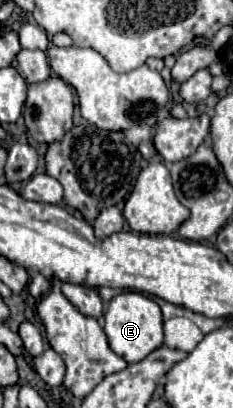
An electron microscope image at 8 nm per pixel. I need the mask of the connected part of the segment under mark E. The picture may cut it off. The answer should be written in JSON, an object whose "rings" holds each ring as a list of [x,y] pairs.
{"rings":[[[124,292],[114,296],[108,302],[108,308],[104,312],[104,332],[108,336],[110,348],[122,356],[128,364],[140,362],[146,358],[152,350],[156,350],[162,342],[162,312],[154,300],[150,300],[144,294],[138,292]]]}

